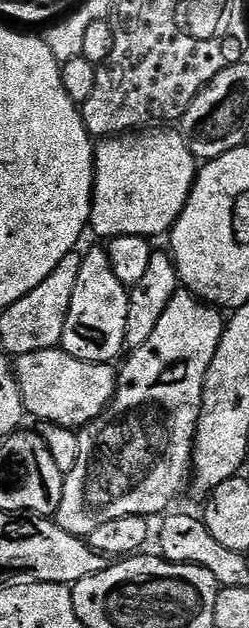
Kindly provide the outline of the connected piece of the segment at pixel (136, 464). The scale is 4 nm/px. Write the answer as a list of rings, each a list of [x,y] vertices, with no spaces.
[[[179,293],[172,297],[168,309],[164,309],[164,317],[160,317],[152,337],[148,337],[140,349],[129,352],[130,360],[118,371],[118,390],[114,400],[106,406],[99,419],[93,419],[78,431],[80,458],[76,460],[72,473],[62,480],[62,496],[56,516],[56,522],[64,530],[88,537],[100,529],[100,525],[116,521],[116,517],[143,513],[155,517],[171,510],[170,502],[188,487],[192,475],[202,386],[208,365],[212,365],[212,357],[216,357],[223,326],[224,315],[219,308],[203,303],[189,293]]]

